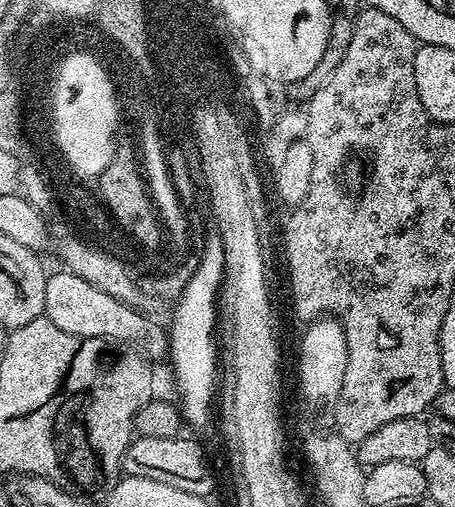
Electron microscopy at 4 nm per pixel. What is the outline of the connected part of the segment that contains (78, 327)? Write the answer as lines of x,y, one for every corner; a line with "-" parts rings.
59,269
52,271
46,281
46,305
44,315
62,333
74,333
83,339
121,339
124,343
129,343
128,347
135,349
145,359
155,361
162,360
169,354
168,352
168,332
162,326
159,327
152,319
147,319
143,315
143,310
128,306
122,301
114,301
110,293
102,293
102,289
94,289
90,281
82,281
72,271

